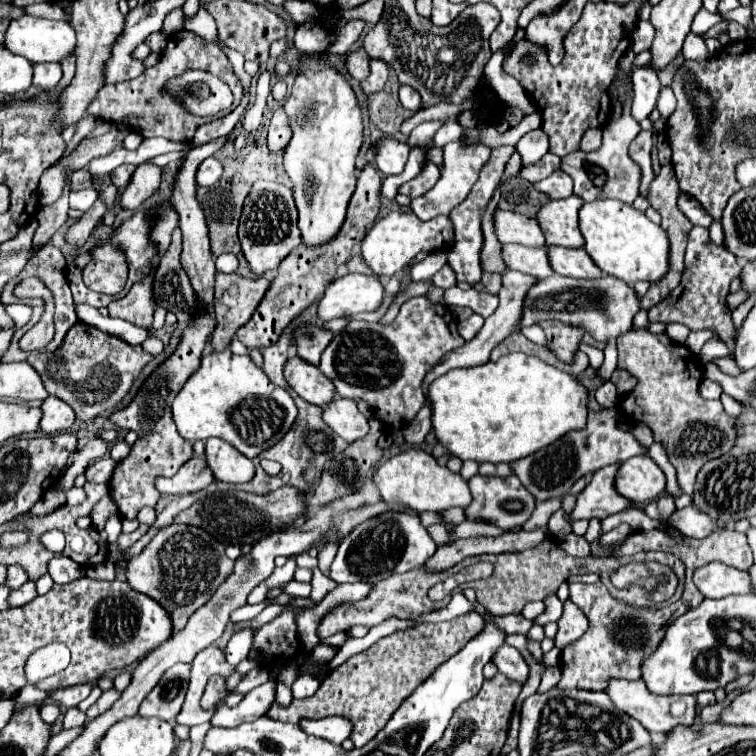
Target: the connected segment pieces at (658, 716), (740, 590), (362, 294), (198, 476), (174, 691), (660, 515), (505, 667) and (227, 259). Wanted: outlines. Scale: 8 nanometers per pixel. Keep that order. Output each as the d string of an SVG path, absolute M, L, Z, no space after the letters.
M610 680L606 694L612 698L618 710L636 718L648 732L668 734L676 726L692 726L696 720L696 700L694 696L654 696L642 680Z
M708 564L694 572L694 584L706 598L724 598L730 594L750 594L752 580L748 572L726 568L724 564Z
M346 274L330 282L318 306L322 320L342 318L356 312L374 312L382 306L384 286L378 276Z
M192 458L178 470L176 476L158 478L156 488L162 494L182 496L182 494L192 494L192 492L204 490L212 482L214 482L214 474L210 472L210 466L206 464L206 460L204 458Z
M176 664L174 668L166 670L162 680L142 700L138 714L146 718L154 716L166 722L174 722L186 696L186 684L190 678L188 670L190 670L188 664Z
M663 495L657 500L651 501L643 510L650 518L656 518L656 520L668 520L668 518L674 514L676 506L674 506L674 498Z
M502 644L494 658L492 658L492 664L498 668L498 672L506 674L508 678L524 684L526 678L528 678L528 664L524 662L524 658L520 656L520 652L508 644Z
M222 254L216 258L216 270L224 274L232 274L238 270L238 258L234 254Z

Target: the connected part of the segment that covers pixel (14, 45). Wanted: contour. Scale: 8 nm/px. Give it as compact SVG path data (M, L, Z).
M22 16L14 22L10 22L10 28L6 32L6 48L12 54L24 56L32 64L62 62L74 54L76 36L74 36L74 28L68 22L46 20L46 18L38 18L38 16Z

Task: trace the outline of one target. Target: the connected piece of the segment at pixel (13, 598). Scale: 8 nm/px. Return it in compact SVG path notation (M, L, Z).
M26 582L24 586L20 586L18 590L12 590L10 592L10 596L8 596L8 606L10 608L14 608L14 606L24 606L24 604L28 604L30 600L34 600L38 594L36 594L36 586L34 586L34 582Z

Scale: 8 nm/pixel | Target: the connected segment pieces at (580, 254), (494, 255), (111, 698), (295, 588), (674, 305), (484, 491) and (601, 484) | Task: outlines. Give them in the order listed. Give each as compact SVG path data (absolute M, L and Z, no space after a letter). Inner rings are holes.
M548 248L548 258L560 276L568 278L600 278L602 270L590 260L584 250L568 250L568 248Z
M500 186L496 188L492 200L488 202L486 206L486 212L482 216L482 234L484 234L484 244L482 244L482 250L480 250L480 258L482 258L482 270L484 272L506 272L506 264L502 260L502 244L498 242L496 238L496 232L494 232L494 222L492 222L492 216L494 216L494 210L498 206L498 200L500 200Z
M114 688L112 690L108 690L108 692L104 692L92 706L90 706L90 710L88 710L88 718L92 720L92 718L96 718L96 716L100 716L102 712L106 712L116 700L118 700L118 696L120 696L120 692L116 692Z
M292 580L292 582L286 586L286 592L288 592L288 594L294 594L296 597L306 598L310 595L310 590L312 590L310 584L306 584L306 582L296 582L296 580Z
M686 254L686 270L682 276L682 286L662 304L656 304L648 310L648 324L652 322L680 322L688 326L690 330L704 330L712 328L724 342L728 342L734 336L734 326L730 312L726 310L724 298L728 294L730 282L738 276L740 266L736 262L736 256L728 254ZM682 290L682 292L680 292ZM680 292L680 296L678 296Z
M478 474L468 484L470 484L470 490L474 496L470 508L466 508L468 520L494 522L504 530L512 530L514 526L522 526L534 512L536 498L526 488L522 488L520 480L514 474L510 474L506 478L500 478L500 476L488 476L486 478L486 476Z
M620 462L618 464L610 464L602 470L598 470L594 476L592 476L592 482L584 488L584 492L578 494L578 498L582 496L584 502L582 502L582 508L586 510L588 506L592 508L592 512L610 512L610 514L618 514L618 512L624 512L628 508L634 506L632 500L626 500L624 496L618 494L616 490L616 482L614 482L614 476L620 468Z

